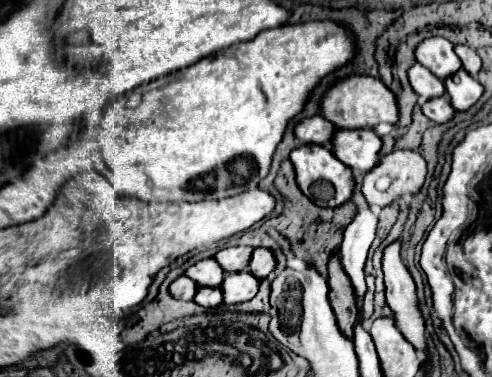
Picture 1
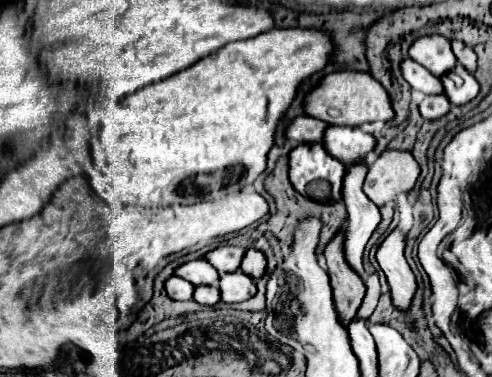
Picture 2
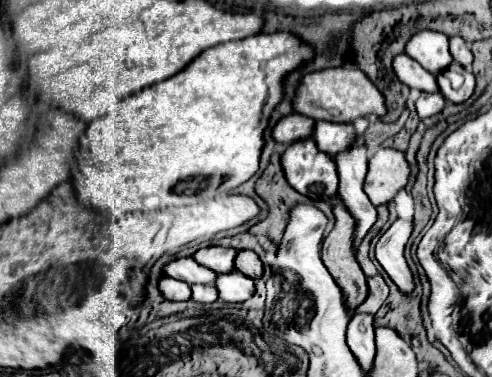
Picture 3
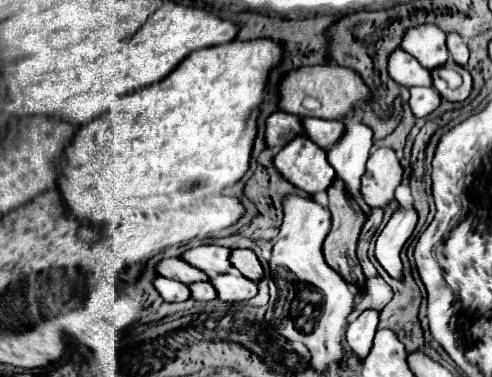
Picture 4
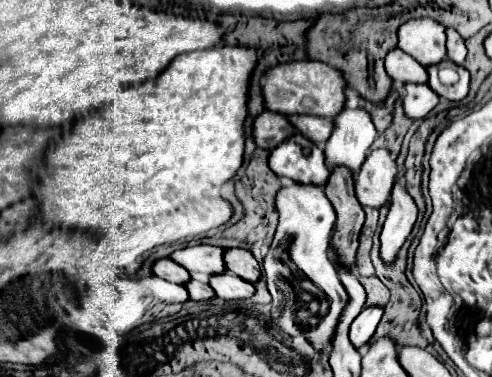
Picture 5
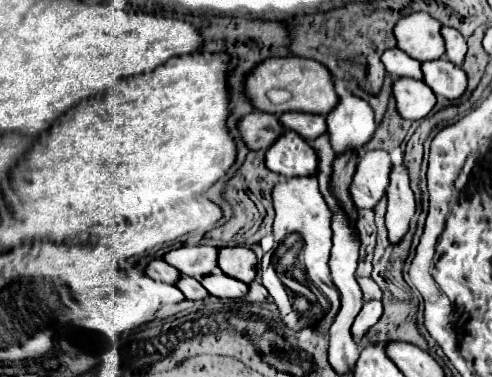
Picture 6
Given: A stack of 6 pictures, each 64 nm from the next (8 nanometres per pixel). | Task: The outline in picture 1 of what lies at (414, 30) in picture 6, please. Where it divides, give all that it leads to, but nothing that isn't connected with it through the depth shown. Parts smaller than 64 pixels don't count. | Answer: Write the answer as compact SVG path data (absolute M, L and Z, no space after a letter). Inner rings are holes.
M428 38L420 42L416 48L416 60L440 80L454 76L462 68L462 62L456 56L454 46L444 38Z

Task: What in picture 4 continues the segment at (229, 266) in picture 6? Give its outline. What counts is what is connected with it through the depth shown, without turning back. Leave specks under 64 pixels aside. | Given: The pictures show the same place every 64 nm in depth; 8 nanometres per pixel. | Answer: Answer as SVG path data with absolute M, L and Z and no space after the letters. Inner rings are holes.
M232 250L230 264L248 280L258 282L262 278L262 266L252 250Z

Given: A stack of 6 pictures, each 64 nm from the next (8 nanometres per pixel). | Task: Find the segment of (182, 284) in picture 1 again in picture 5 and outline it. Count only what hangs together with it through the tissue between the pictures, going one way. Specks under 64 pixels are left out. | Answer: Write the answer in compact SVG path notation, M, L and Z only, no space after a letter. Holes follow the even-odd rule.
M156 276L150 278L148 294L158 300L164 300L164 302L186 302L188 300L188 292L184 290L184 286L156 278Z

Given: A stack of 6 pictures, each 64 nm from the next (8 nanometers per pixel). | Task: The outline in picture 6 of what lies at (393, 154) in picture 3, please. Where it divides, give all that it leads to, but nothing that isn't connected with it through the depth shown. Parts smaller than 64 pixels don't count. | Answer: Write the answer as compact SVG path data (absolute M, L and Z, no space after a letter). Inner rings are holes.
M370 150L360 156L350 184L350 194L358 210L374 208L384 198L390 172L392 162L386 150Z

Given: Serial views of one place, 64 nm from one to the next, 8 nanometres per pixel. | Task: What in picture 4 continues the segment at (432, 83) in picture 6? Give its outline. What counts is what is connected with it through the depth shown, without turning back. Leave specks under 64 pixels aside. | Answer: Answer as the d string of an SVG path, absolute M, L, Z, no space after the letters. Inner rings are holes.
M456 66L456 70L458 70L460 76L464 78L462 86L456 88L456 90L448 88L448 84L438 76L438 70L432 72L432 80L434 80L434 88L438 90L438 94L440 94L442 98L446 98L446 100L450 100L450 102L464 102L464 100L470 96L470 92L472 92L472 76L470 76L470 72L464 70L462 66Z

